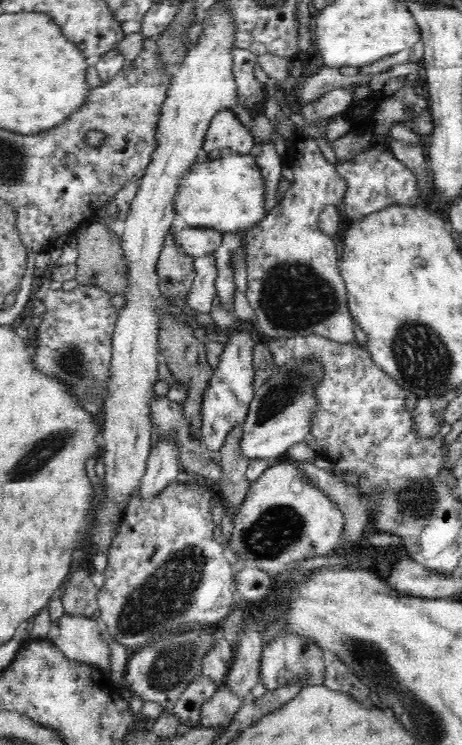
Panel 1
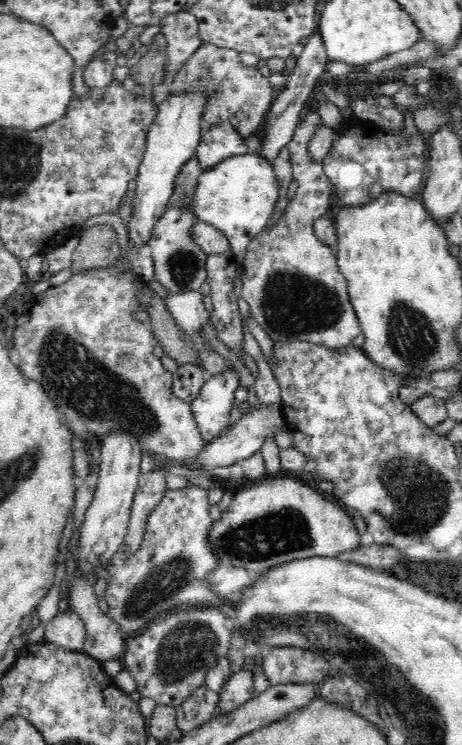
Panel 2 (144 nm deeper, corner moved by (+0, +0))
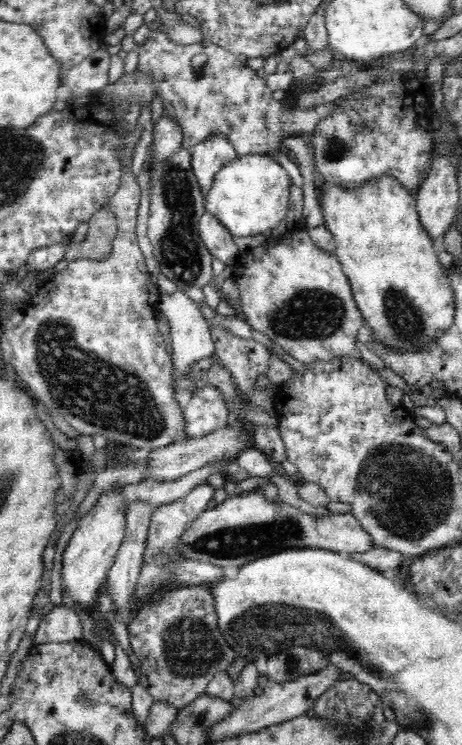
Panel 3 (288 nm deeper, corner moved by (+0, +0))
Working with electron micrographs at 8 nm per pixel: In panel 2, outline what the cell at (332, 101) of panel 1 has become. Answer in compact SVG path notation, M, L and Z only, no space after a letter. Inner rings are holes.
M316 104L308 116L298 124L294 132L294 140L288 142L288 150L292 156L292 170L294 180L298 182L298 190L294 198L290 200L288 208L284 210L282 218L270 228L260 232L256 238L250 240L250 246L244 250L242 258L242 274L240 274L240 296L250 304L252 318L268 332L268 336L274 342L292 342L292 340L308 340L314 344L324 344L328 348L348 348L352 346L352 340L362 332L358 316L354 312L354 306L350 302L348 294L348 282L338 266L336 250L328 248L314 232L314 224L324 214L330 214L332 200L332 180L326 176L324 162L310 160L308 146L314 132L324 126L320 114L320 104Z

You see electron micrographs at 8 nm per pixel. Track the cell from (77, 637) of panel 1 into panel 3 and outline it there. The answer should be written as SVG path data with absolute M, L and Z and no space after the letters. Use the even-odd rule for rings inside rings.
M66 604L56 606L50 614L46 614L40 622L40 628L34 634L34 646L38 644L70 644L82 642L82 622L74 608L66 608Z

